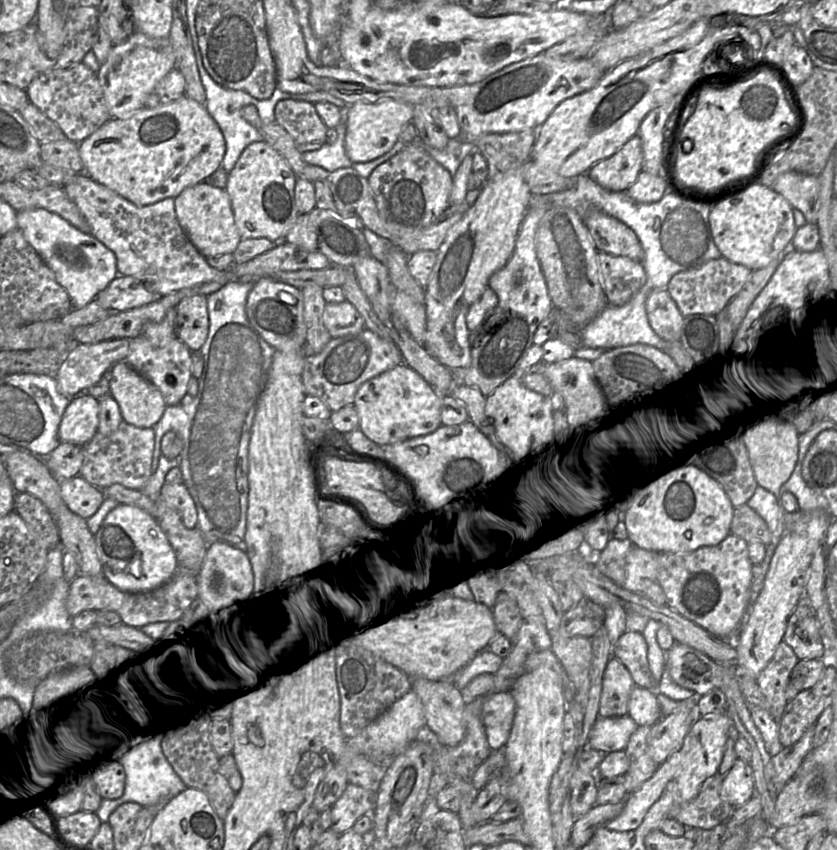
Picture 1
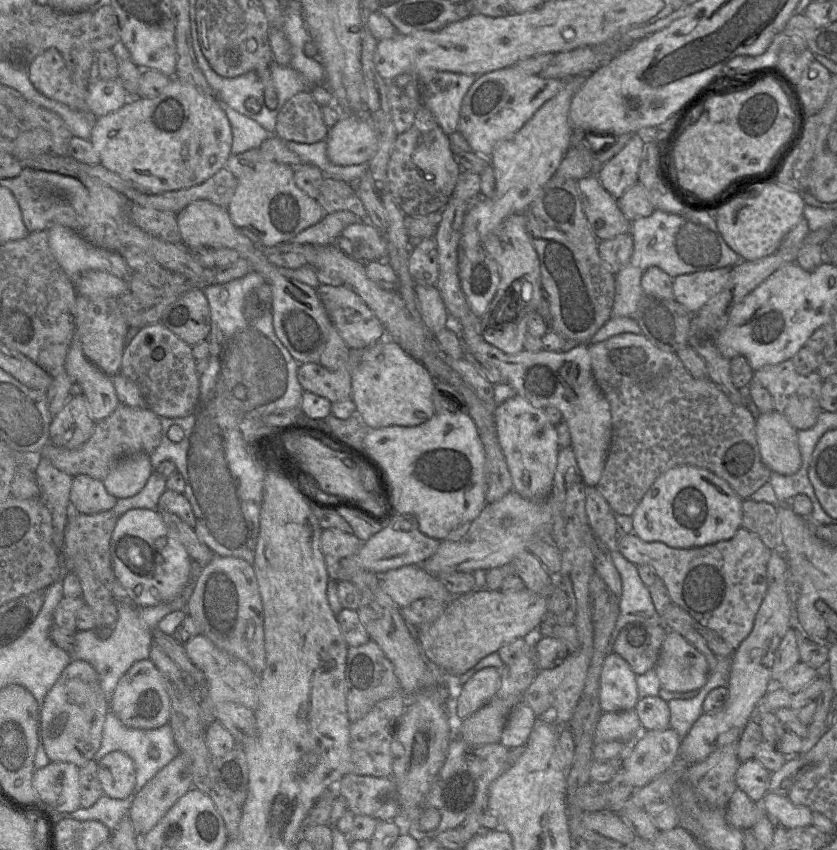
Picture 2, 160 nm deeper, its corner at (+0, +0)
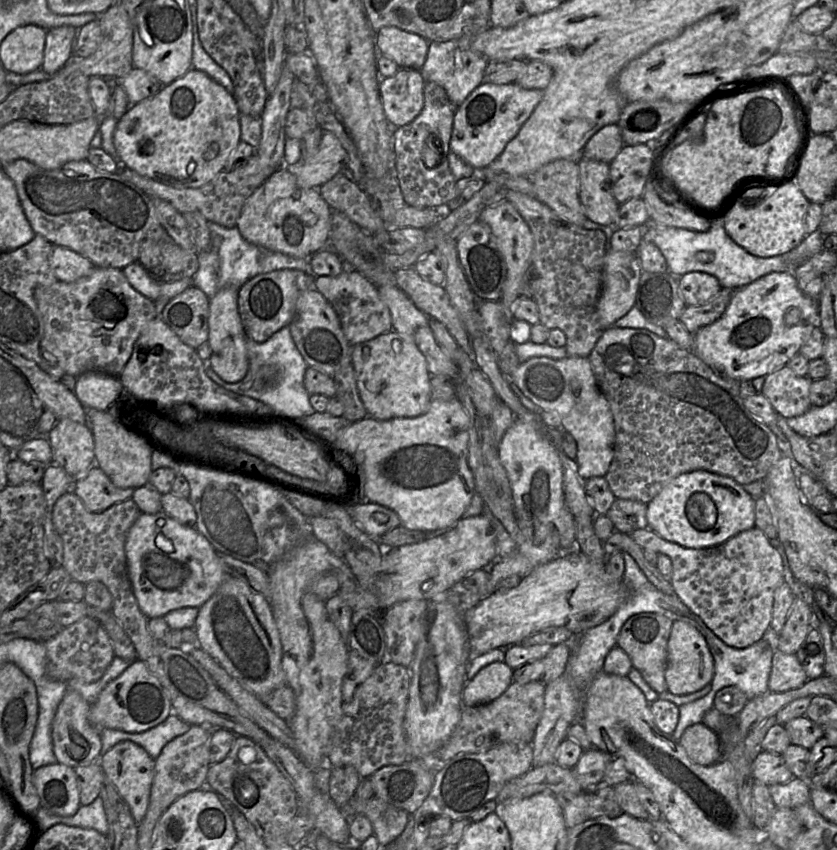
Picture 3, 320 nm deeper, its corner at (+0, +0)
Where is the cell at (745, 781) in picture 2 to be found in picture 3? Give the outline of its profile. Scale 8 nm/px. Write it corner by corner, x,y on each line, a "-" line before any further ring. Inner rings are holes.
764,750
753,760
752,774
755,781
769,787
774,784
786,783
794,778
782,754

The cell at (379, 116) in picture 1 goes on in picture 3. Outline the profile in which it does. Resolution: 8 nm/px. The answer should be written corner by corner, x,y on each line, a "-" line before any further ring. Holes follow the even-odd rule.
324,132
317,152
295,166
287,167
301,188
319,189
345,167
345,151
332,132

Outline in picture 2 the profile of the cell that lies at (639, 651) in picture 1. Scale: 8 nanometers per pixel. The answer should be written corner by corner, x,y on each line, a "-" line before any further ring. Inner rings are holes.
631,622
620,630
611,652
622,657
636,675
644,674
655,668
667,631
662,624

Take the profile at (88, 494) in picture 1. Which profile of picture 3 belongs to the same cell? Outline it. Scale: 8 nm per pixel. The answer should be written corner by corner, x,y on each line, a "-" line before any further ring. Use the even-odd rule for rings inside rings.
95,464
85,474
73,479
70,490
82,500
89,512
103,512
116,503
131,499
135,490
115,486

